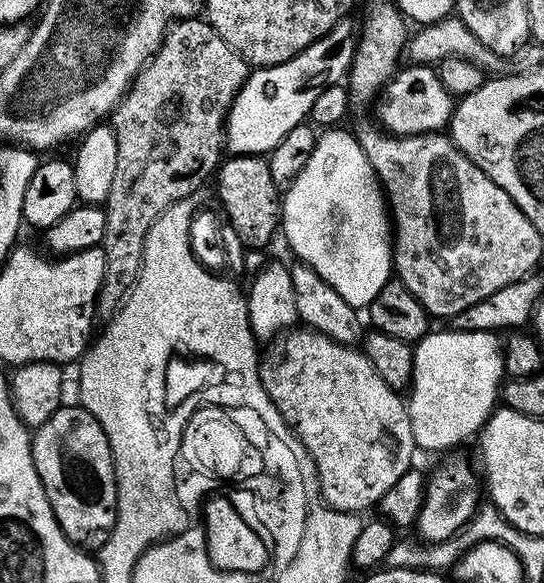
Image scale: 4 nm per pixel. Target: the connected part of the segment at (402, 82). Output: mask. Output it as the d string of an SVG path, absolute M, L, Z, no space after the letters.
M412 63L411 68L400 67L383 85L378 97L378 123L393 136L420 136L423 132L443 132L450 125L456 101L441 82L438 71L425 64Z

